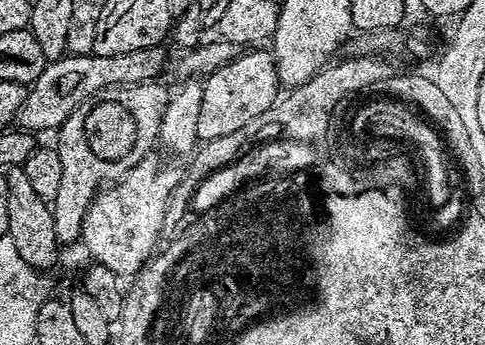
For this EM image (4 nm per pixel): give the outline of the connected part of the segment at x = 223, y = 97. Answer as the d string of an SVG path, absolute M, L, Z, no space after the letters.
M253 48L238 55L238 58L223 64L213 74L204 79L201 91L203 100L197 121L198 139L210 142L215 136L231 136L243 124L258 121L269 110L274 109L277 89L283 83L277 73L277 62L265 48Z

